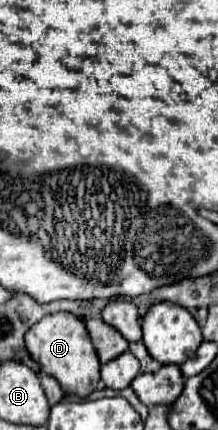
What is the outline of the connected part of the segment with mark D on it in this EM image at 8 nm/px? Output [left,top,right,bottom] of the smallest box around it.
[25,312,101,398]

